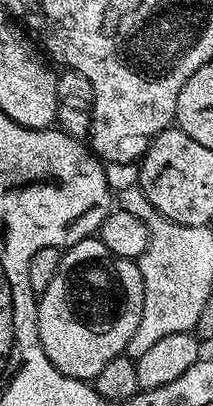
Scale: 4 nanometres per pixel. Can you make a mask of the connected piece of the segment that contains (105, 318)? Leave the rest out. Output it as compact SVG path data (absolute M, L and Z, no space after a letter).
M96 236L83 238L82 241L67 247L61 253L58 272L54 272L54 280L50 280L50 288L46 288L46 292L39 295L38 305L36 307L38 336L42 340L42 348L50 360L50 364L54 364L54 368L58 368L58 372L62 372L67 378L77 378L83 382L94 380L98 376L98 372L102 372L102 368L106 368L106 364L110 364L110 360L119 358L124 354L126 344L130 344L130 336L134 336L134 328L138 328L138 320L142 316L143 299L144 289L142 288L142 276L140 275L139 265L133 259L114 256L114 252L110 252L110 248L106 248L106 244L102 244L99 237Z

